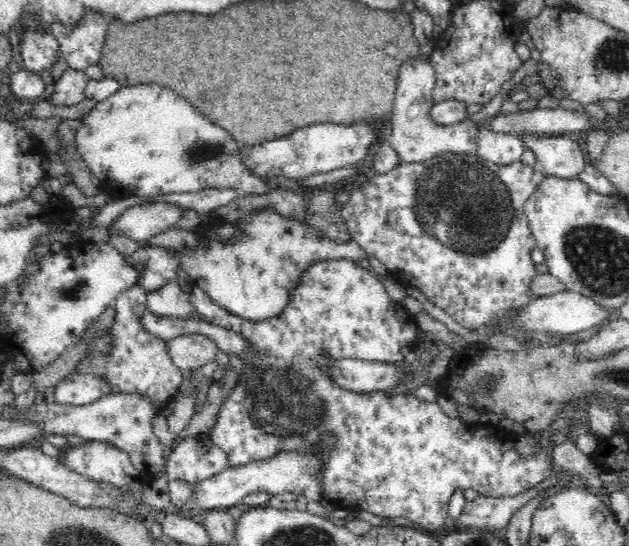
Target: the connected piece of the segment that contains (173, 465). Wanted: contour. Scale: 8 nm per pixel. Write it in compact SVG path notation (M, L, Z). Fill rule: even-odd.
M198 433L195 435L187 436L177 443L166 459L166 473L171 480L180 480L189 483L195 487L200 485L205 479L209 479L216 473L223 471L229 466L227 455L213 444L209 434Z

